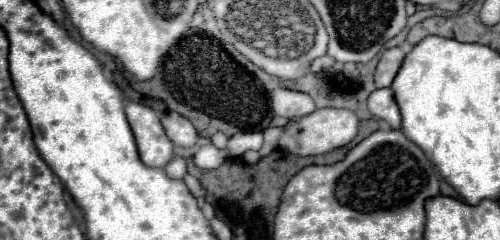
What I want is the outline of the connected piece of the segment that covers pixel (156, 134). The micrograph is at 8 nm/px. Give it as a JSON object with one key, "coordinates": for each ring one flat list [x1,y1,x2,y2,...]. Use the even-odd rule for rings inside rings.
{"coordinates":[[127,102,125,116,133,130,143,164,151,168,163,168,173,158,173,144,163,132,159,114,139,102]]}

